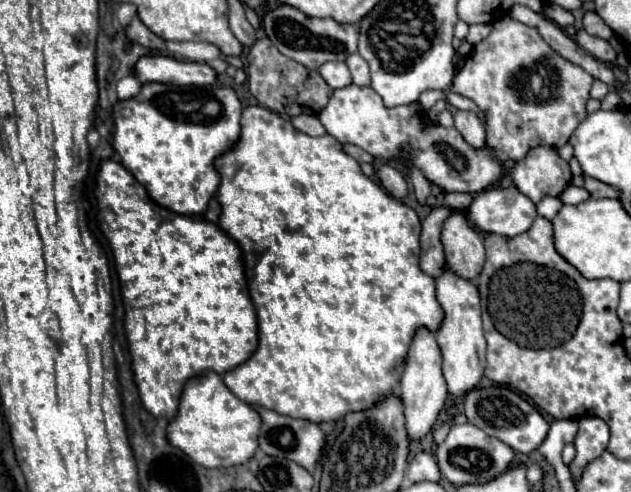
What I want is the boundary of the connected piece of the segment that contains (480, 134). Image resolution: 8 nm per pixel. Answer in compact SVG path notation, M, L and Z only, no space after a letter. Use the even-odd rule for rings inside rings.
M458 110L454 114L454 128L462 134L462 138L476 150L486 146L486 130L480 124L480 118L474 112L462 112Z

